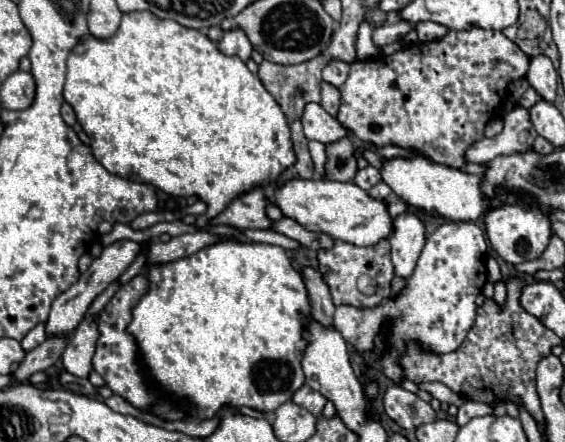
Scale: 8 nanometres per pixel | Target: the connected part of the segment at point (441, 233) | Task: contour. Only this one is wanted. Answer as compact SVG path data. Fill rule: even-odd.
M445 222L429 238L421 252L419 266L409 276L407 286L401 294L385 300L373 310L359 310L351 306L337 306L335 330L351 342L359 352L373 350L373 340L379 334L383 322L391 320L391 332L387 338L387 352L379 364L383 372L393 380L401 382L403 370L399 356L405 352L409 340L417 340L423 348L447 354L459 348L475 320L475 298L487 282L488 244L484 231L473 222Z

